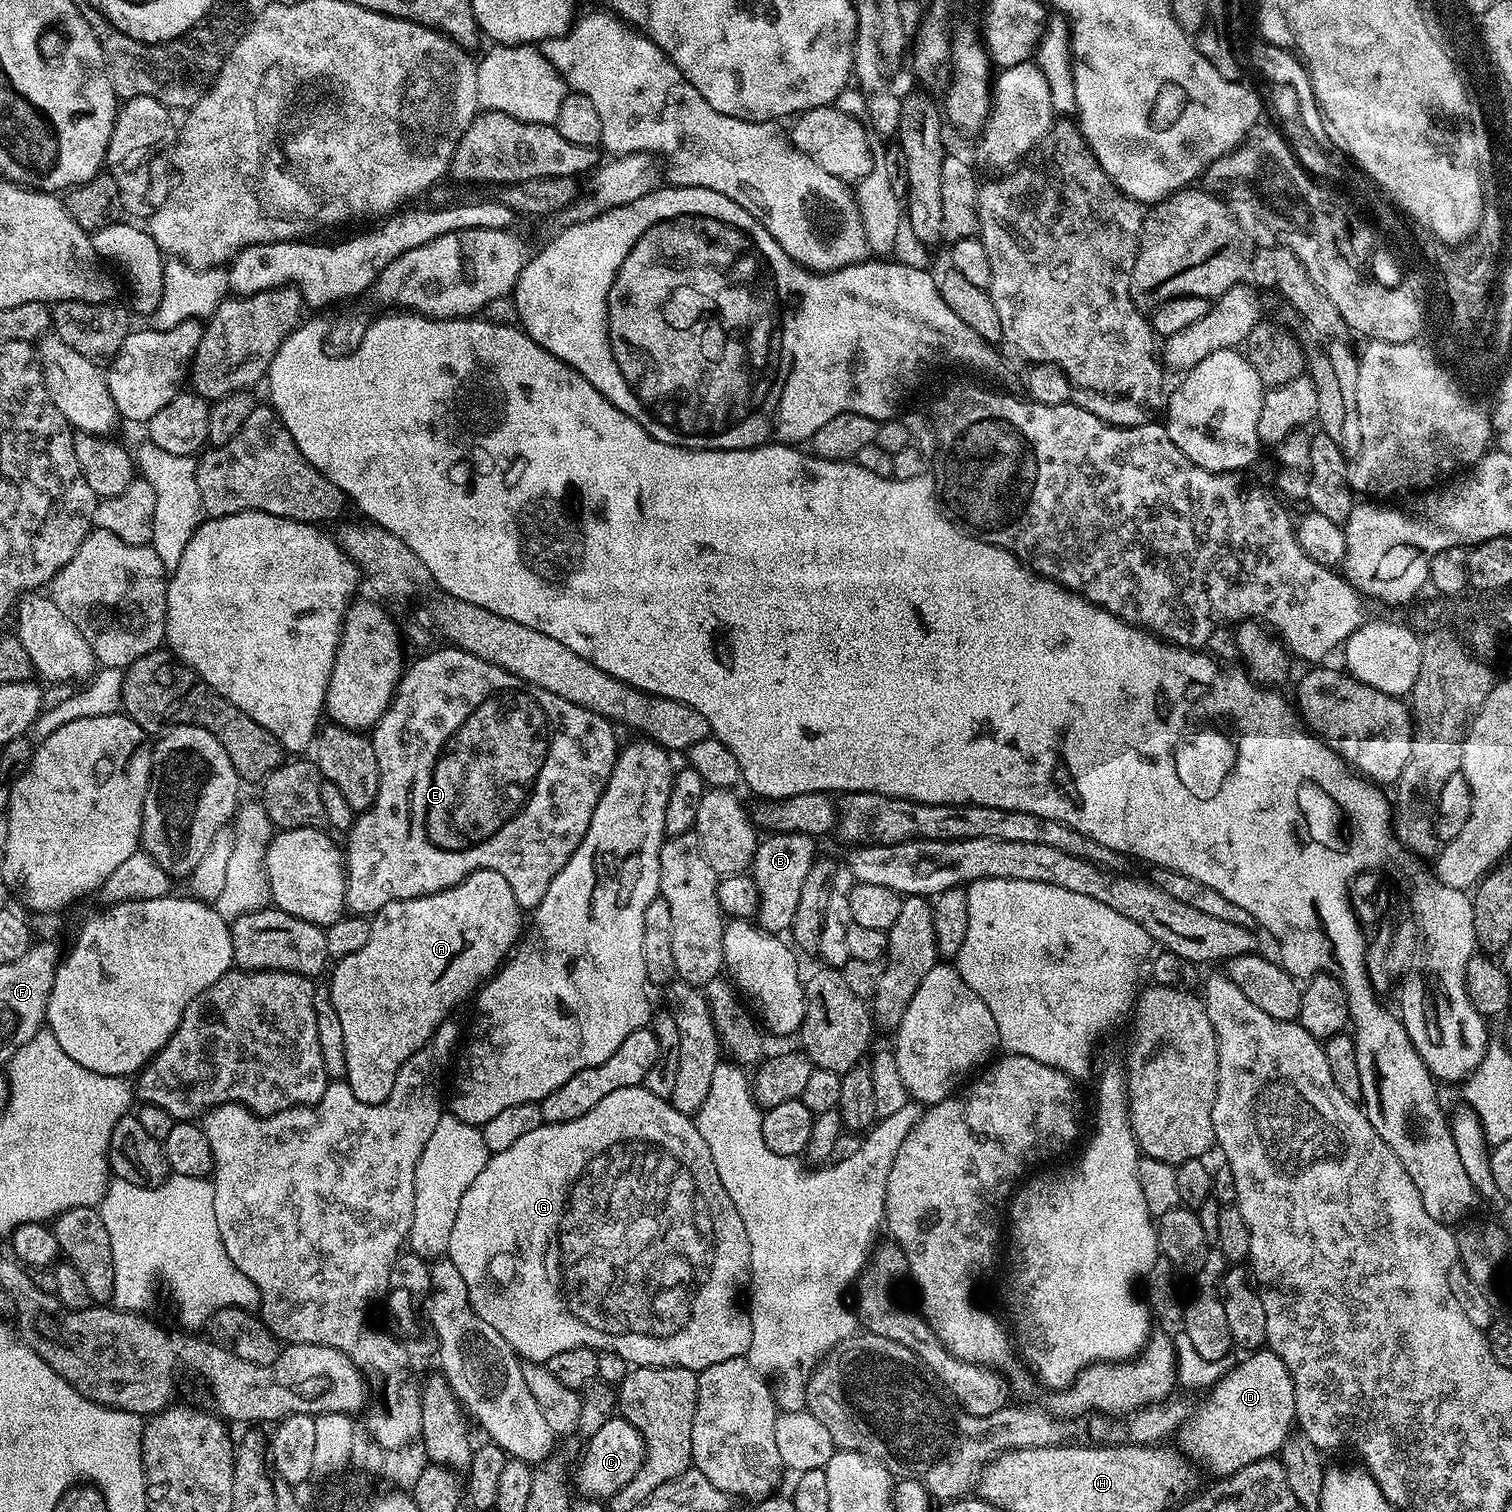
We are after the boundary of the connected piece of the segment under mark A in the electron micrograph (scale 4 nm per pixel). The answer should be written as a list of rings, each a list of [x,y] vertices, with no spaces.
[[[480,868],[468,875],[461,884],[455,884],[429,896],[390,902],[386,906],[382,906],[382,910],[378,910],[371,917],[372,929],[366,946],[362,946],[362,950],[358,950],[355,954],[346,954],[346,958],[335,961],[331,965],[332,980],[327,981],[328,996],[334,1002],[334,1011],[338,1014],[338,1022],[342,1022],[342,1035],[346,1041],[346,1083],[350,1086],[354,1098],[358,1098],[358,1102],[381,1104],[390,1094],[398,1070],[402,1070],[405,1062],[436,1033],[436,1027],[439,1024],[443,1024],[453,1015],[452,1011],[468,995],[469,999],[503,965],[506,957],[515,949],[521,939],[520,915],[522,915],[522,909],[520,903],[514,898],[514,890],[510,890],[510,882],[506,882],[506,878],[502,878],[502,874],[498,874],[498,870]]]

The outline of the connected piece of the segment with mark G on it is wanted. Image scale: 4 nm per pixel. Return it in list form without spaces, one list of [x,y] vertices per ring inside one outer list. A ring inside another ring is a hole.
[[[642,1086],[613,1090],[611,1094],[606,1094],[606,1098],[602,1098],[602,1102],[598,1102],[598,1106],[594,1106],[594,1110],[590,1110],[590,1114],[582,1114],[582,1118],[574,1118],[574,1122],[540,1124],[538,1130],[533,1130],[530,1134],[518,1138],[518,1142],[514,1142],[514,1146],[510,1146],[510,1150],[491,1153],[482,1174],[478,1174],[478,1178],[474,1178],[470,1190],[466,1190],[466,1194],[462,1194],[462,1202],[458,1202],[458,1218],[454,1218],[454,1230],[450,1230],[450,1242],[446,1256],[454,1266],[458,1266],[458,1274],[462,1274],[462,1282],[466,1282],[468,1304],[474,1310],[474,1314],[478,1314],[478,1318],[482,1318],[482,1322],[494,1326],[494,1330],[498,1330],[498,1334],[502,1334],[502,1338],[506,1338],[506,1342],[524,1362],[544,1364],[550,1358],[554,1358],[554,1354],[562,1354],[562,1350],[595,1348],[597,1352],[622,1354],[622,1358],[626,1358],[629,1365],[637,1368],[684,1367],[699,1374],[712,1363],[744,1356],[750,1346],[752,1323],[745,1305],[742,1303],[742,1293],[749,1283],[752,1271],[750,1266],[750,1238],[746,1238],[746,1226],[742,1226],[742,1218],[738,1218],[738,1210],[734,1210],[734,1202],[730,1202],[730,1194],[726,1194],[726,1189],[722,1186],[721,1179],[718,1178],[718,1171],[717,1167],[714,1166],[710,1146],[706,1144],[706,1140],[697,1130],[695,1119],[687,1112],[679,1112],[669,1101],[658,1098],[658,1094],[650,1094],[650,1090],[646,1090]]]

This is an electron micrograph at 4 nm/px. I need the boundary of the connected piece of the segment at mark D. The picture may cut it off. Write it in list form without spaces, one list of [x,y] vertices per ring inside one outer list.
[[[1252,1350],[1245,1356],[1248,1357],[1241,1359],[1224,1377],[1211,1385],[1212,1393],[1197,1408],[1195,1405],[1178,1433],[1179,1451],[1189,1461],[1197,1465],[1205,1464],[1216,1478],[1234,1474],[1242,1470],[1242,1466],[1250,1466],[1250,1462],[1275,1457],[1286,1438],[1292,1435],[1296,1424],[1294,1382],[1290,1378],[1290,1370],[1286,1370],[1286,1362],[1282,1362],[1282,1358],[1270,1350]]]

